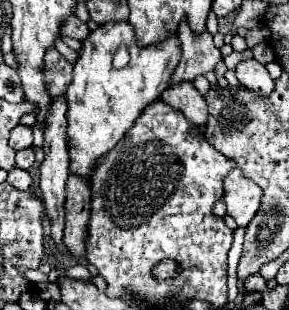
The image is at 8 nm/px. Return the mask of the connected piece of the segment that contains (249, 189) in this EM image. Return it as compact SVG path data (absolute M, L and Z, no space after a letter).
M233 169L225 177L225 203L227 213L233 215L237 227L247 227L247 223L257 215L261 201L261 187L241 175L241 169Z

